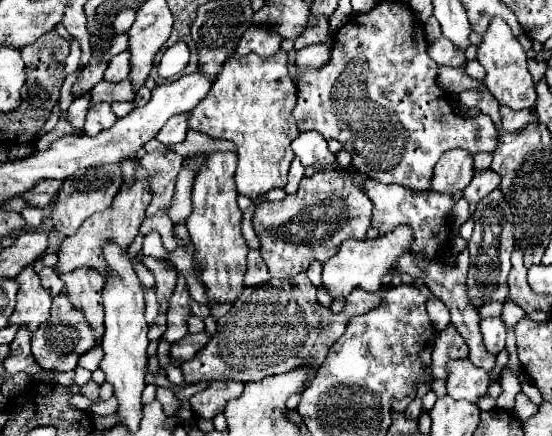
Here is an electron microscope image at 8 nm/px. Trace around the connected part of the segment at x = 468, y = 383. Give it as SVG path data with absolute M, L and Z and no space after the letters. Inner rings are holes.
M460 358L460 360L452 360L452 364L448 364L450 374L446 378L448 382L448 394L456 400L470 400L476 402L482 394L486 394L488 390L488 372L474 366L470 362L470 358Z

